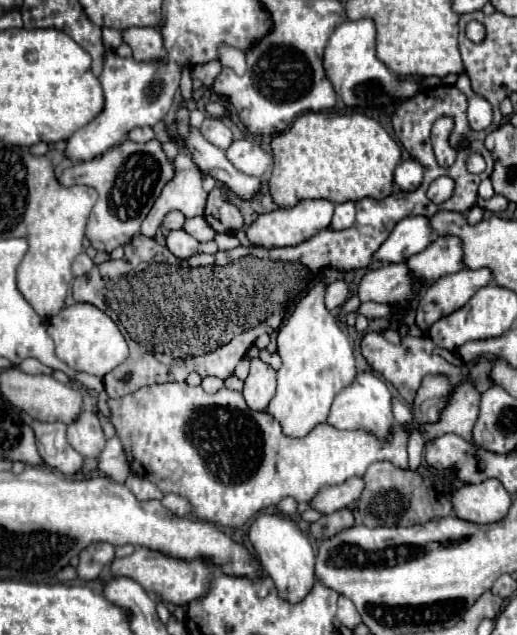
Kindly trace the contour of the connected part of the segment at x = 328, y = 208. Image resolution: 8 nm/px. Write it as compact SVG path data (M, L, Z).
M305 199L299 201L295 207L289 209L275 209L271 213L259 215L251 227L247 229L247 237L253 245L261 247L289 247L289 245L299 245L313 235L317 235L321 229L325 229L331 223L335 205L327 199Z

